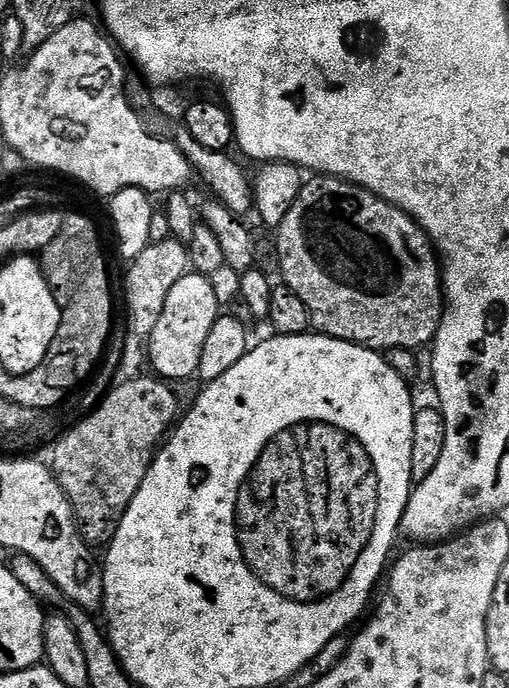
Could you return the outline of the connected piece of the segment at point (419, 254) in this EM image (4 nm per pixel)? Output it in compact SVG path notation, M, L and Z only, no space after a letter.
M321 176L309 179L298 194L294 206L290 206L290 214L282 218L279 228L275 229L276 256L280 259L280 272L284 275L283 283L305 304L310 317L310 324L317 333L332 336L335 340L345 340L351 344L360 344L363 348L387 350L389 348L407 348L420 350L420 347L431 345L432 339L440 325L444 313L444 285L442 283L442 264L438 253L432 247L428 235L416 225L412 217L407 216L400 208L375 196L370 190L358 187L348 180L339 180L336 176Z

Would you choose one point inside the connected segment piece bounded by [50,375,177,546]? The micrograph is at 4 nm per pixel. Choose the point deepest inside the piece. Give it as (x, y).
(100, 461)

